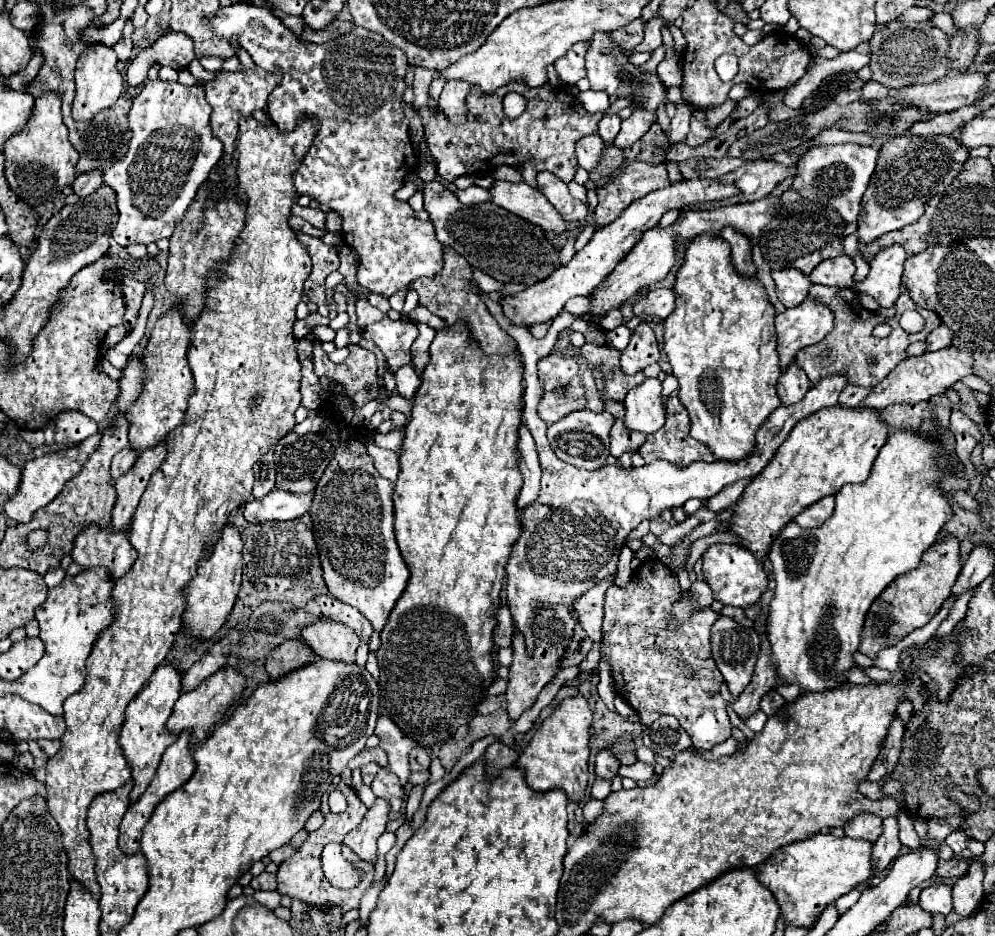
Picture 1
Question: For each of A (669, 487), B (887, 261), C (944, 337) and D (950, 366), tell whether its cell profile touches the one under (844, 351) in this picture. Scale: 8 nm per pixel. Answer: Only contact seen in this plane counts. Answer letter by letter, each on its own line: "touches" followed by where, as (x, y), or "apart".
A: touches (832, 372)
B: touches (898, 296)
C: touches (932, 331)
D: touches (890, 372)

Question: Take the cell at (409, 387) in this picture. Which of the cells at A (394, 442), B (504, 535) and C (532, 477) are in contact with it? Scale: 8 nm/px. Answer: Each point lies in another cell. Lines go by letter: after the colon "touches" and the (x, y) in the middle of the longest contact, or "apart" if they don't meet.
A: apart
B: touches (418, 387)
C: apart

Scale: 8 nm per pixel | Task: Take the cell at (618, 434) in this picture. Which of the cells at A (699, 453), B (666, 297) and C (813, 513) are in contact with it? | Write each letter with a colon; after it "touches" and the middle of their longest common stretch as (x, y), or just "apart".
A: touches (642, 444)
B: apart
C: apart

